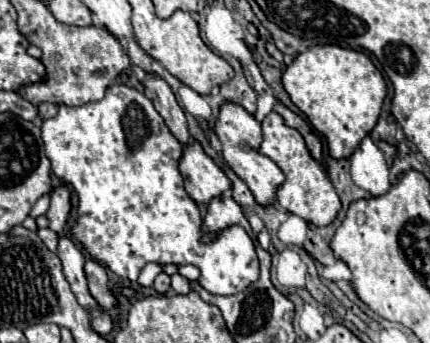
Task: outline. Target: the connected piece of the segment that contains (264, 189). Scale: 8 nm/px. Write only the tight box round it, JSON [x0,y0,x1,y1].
[215,102,285,206]

